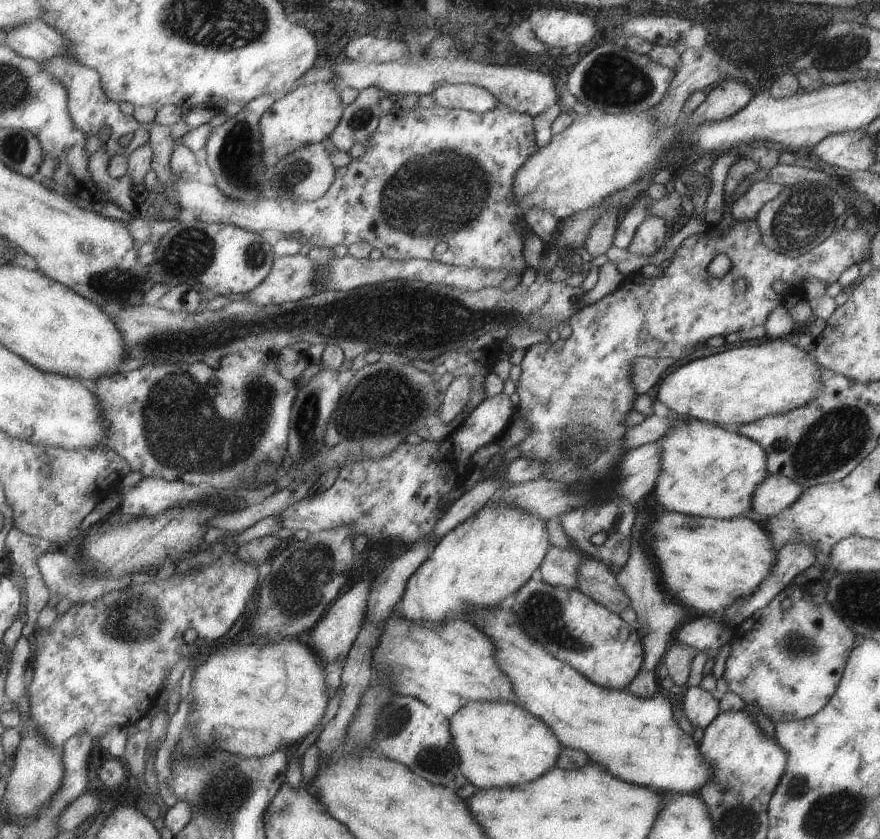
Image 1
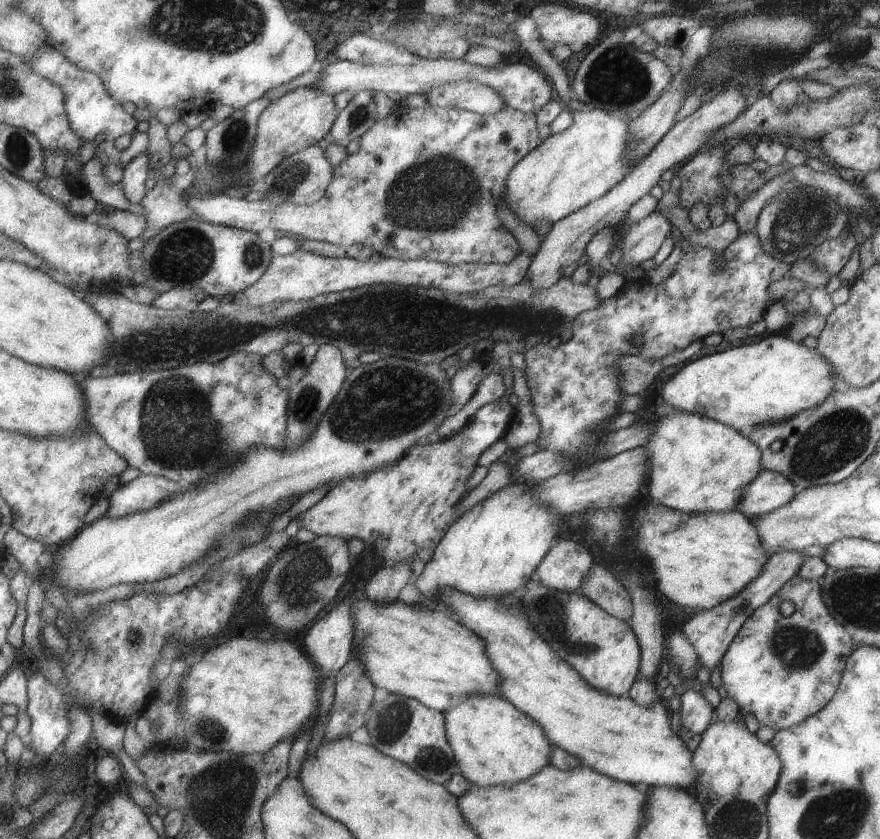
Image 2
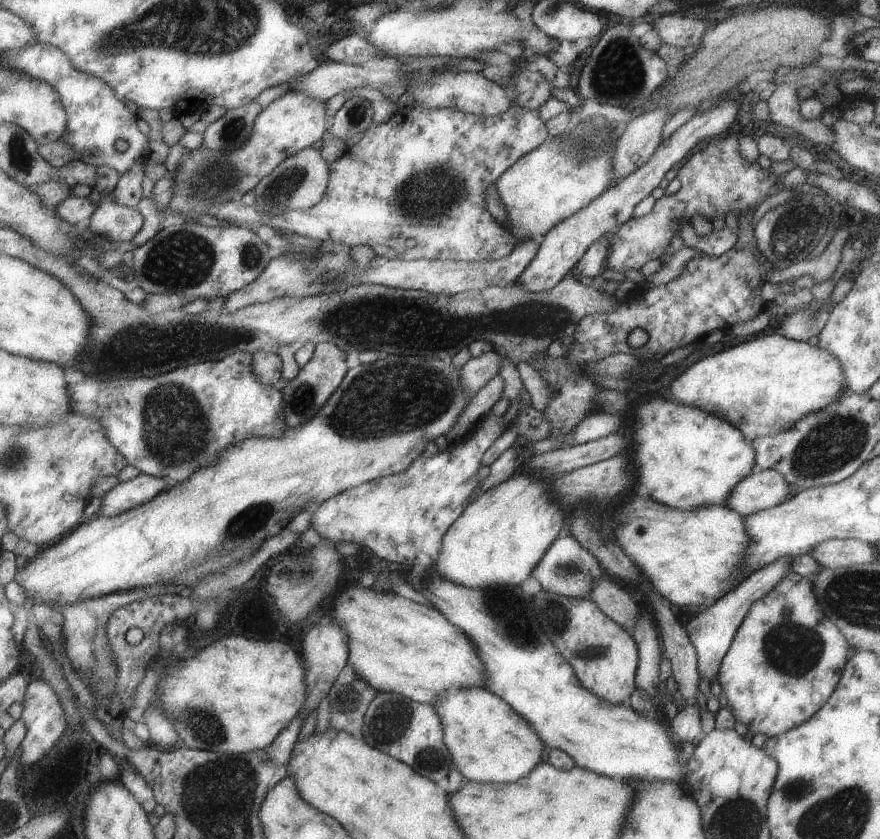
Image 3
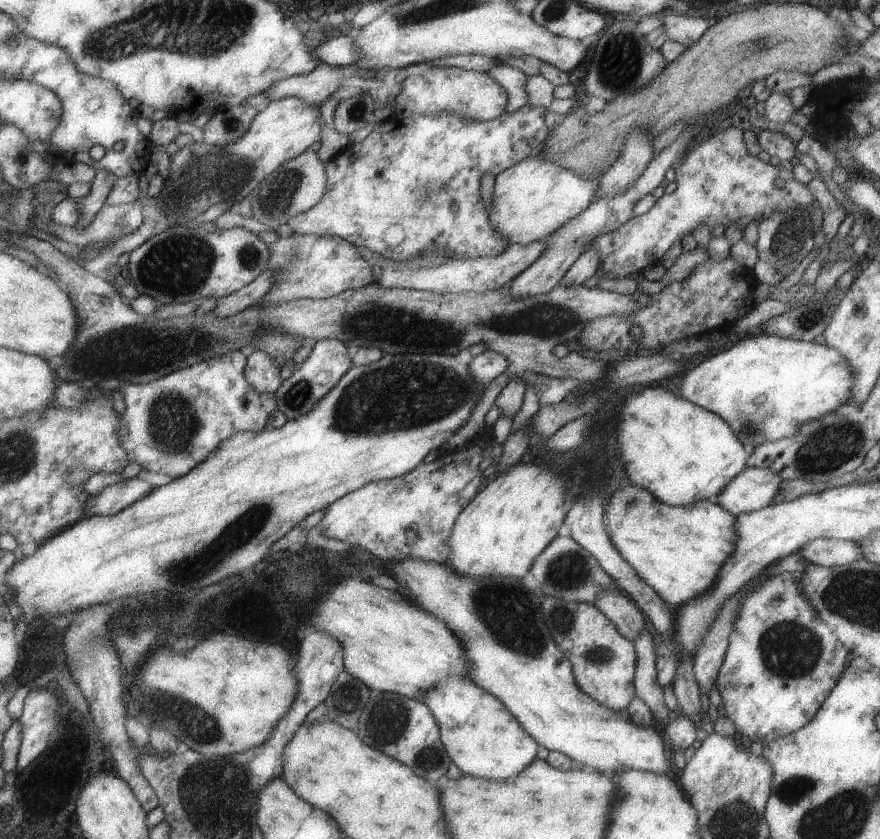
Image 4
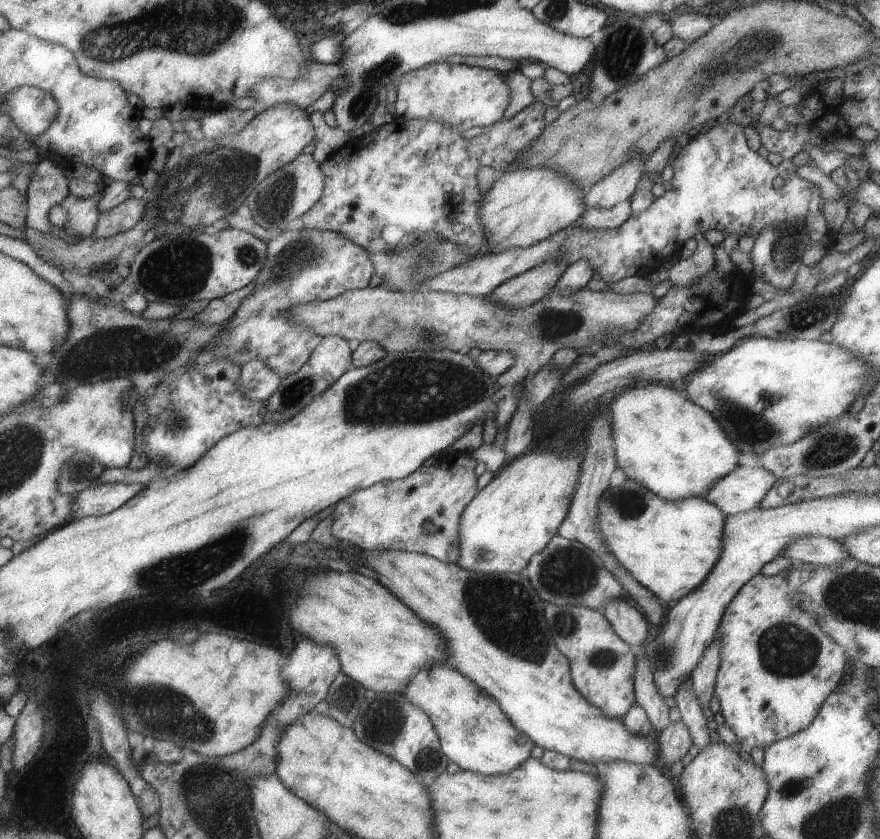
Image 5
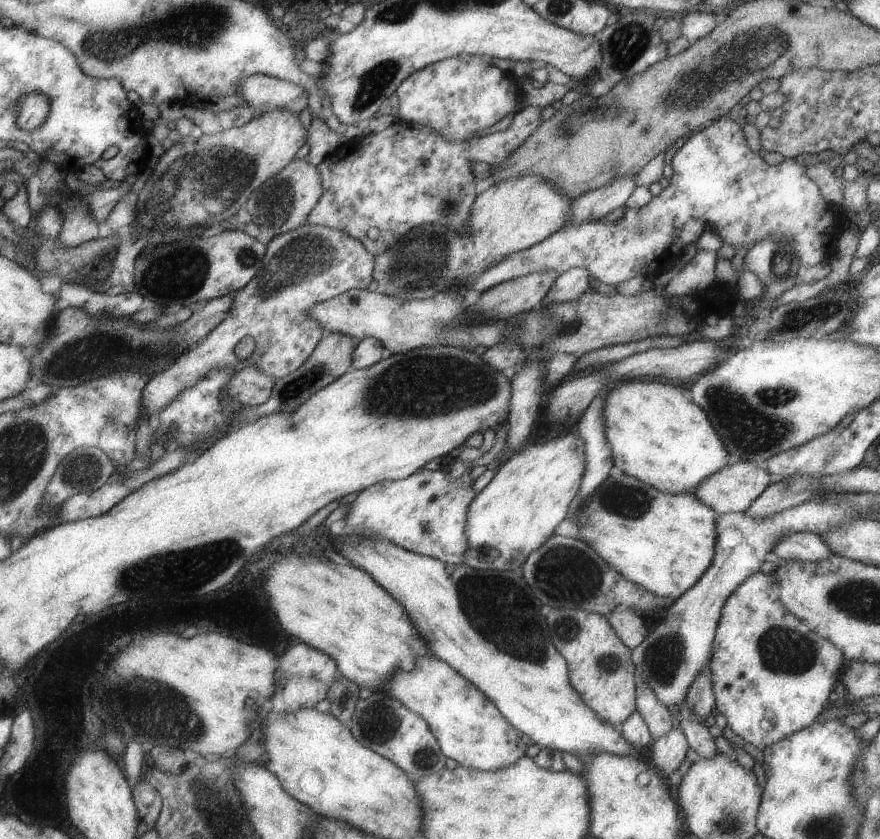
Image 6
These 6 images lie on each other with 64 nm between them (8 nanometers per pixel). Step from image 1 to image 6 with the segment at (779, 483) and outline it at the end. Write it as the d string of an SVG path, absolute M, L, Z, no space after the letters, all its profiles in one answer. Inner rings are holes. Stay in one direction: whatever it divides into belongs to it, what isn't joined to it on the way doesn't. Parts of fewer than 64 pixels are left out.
M747 461L734 462L716 470L713 474L703 478L692 488L695 498L699 499L706 507L716 513L743 513L762 492L765 487L773 482L773 476L757 464Z

